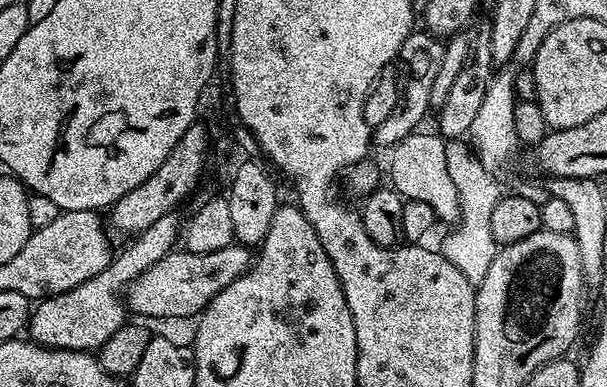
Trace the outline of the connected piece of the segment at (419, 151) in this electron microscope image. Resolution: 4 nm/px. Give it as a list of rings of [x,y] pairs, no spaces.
[[[417,130],[393,148],[390,166],[391,185],[407,200],[426,202],[441,222],[454,224],[460,218],[460,199],[446,163],[446,142],[437,133],[426,134]]]

